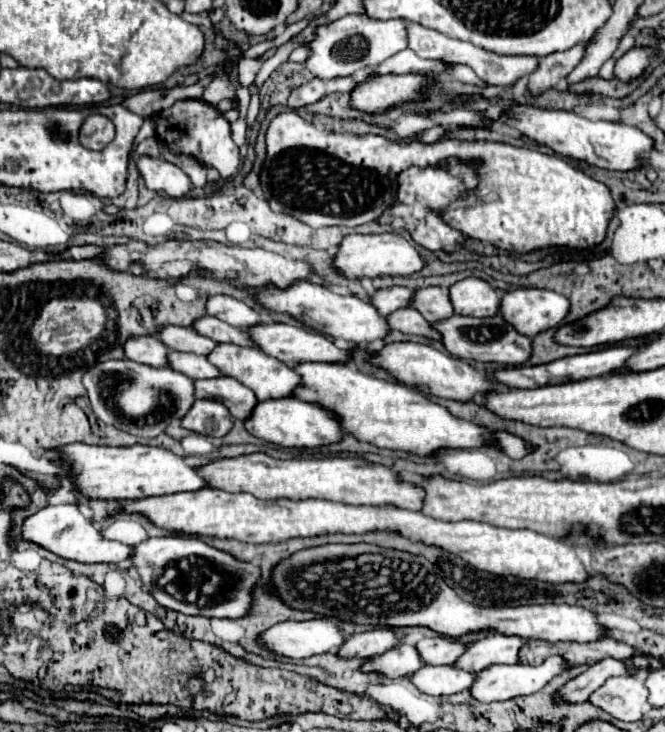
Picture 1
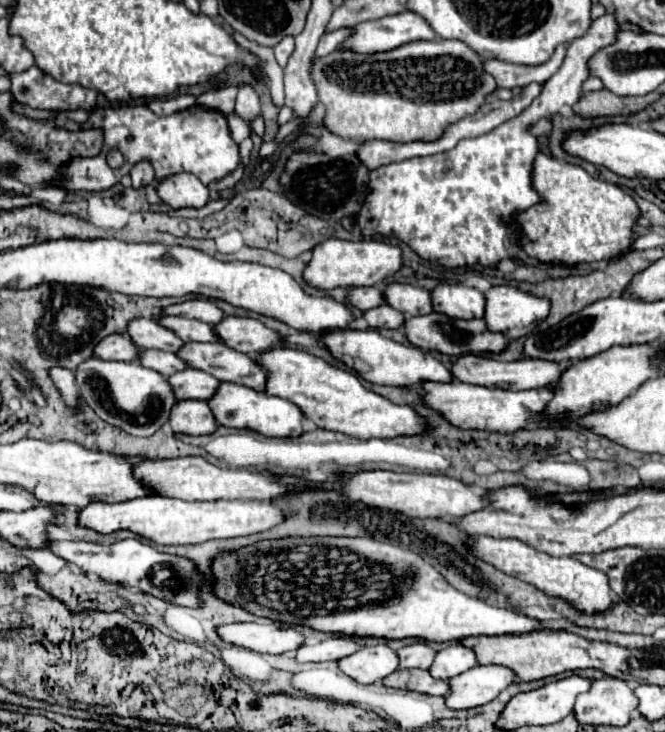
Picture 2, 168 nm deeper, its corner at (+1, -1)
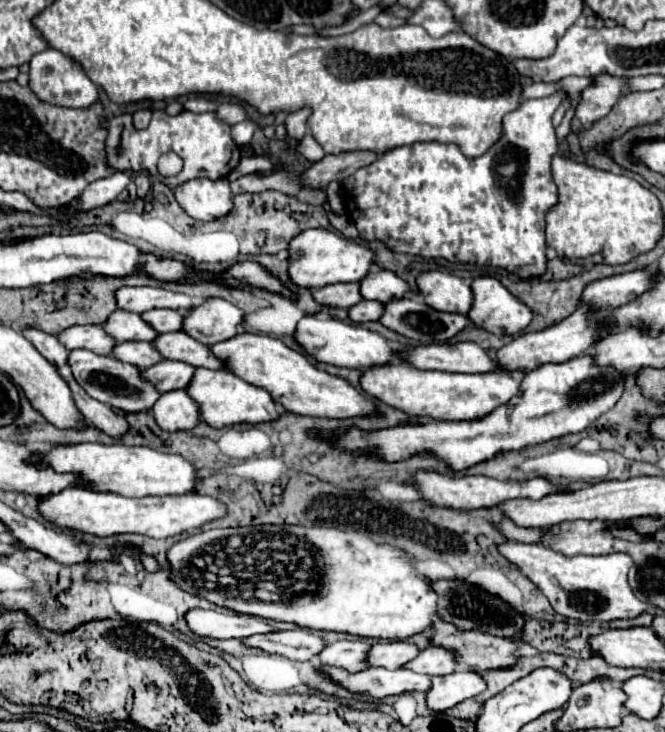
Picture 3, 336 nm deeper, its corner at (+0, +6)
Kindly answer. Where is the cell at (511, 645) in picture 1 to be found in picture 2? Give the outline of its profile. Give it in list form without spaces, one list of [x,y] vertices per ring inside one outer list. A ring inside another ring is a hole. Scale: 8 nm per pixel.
[[[451,643],[449,647],[441,649],[437,655],[435,655],[435,661],[431,663],[431,667],[427,669],[435,679],[451,679],[451,677],[457,677],[465,671],[469,671],[471,667],[477,665],[477,659],[475,659],[475,653],[473,649],[465,647],[463,643]]]

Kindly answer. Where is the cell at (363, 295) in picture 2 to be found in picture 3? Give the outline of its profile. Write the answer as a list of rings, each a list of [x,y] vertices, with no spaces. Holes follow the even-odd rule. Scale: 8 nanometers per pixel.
[[[352,282],[352,284],[330,284],[324,288],[318,288],[314,290],[314,300],[334,308],[352,308],[364,298],[360,294],[360,284]]]

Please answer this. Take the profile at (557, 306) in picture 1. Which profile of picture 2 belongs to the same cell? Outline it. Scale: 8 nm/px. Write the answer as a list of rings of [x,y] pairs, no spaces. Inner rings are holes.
[[[497,285],[485,291],[485,323],[487,329],[493,333],[503,333],[507,339],[519,339],[529,335],[549,313],[549,301],[543,297],[535,297],[529,293],[523,293],[509,285]]]

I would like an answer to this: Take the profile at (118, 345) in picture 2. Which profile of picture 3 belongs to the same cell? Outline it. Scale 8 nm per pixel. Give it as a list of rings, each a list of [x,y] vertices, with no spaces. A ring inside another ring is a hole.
[[[72,326],[64,330],[58,336],[58,340],[68,350],[84,348],[84,350],[92,350],[94,354],[112,354],[114,346],[118,344],[110,334],[106,334],[102,326]]]

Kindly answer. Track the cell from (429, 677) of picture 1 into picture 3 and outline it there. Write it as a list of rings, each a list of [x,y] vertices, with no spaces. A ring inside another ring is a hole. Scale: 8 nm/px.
[[[324,666],[324,672],[350,692],[362,692],[370,694],[374,698],[386,698],[392,694],[402,692],[414,692],[422,690],[428,692],[428,686],[432,686],[432,680],[428,674],[418,674],[412,670],[388,670],[388,668],[366,668],[362,672],[350,674],[342,668]]]

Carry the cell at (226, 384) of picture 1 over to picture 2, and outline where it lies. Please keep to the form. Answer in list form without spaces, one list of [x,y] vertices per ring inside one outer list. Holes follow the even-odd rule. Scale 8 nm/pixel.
[[[187,367],[179,373],[173,373],[167,377],[167,383],[171,385],[177,399],[203,399],[207,401],[215,389],[219,387],[219,381],[211,377],[209,373],[203,373],[199,369]]]

